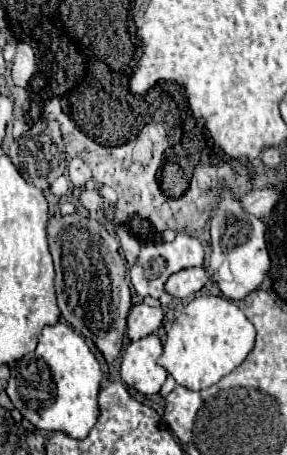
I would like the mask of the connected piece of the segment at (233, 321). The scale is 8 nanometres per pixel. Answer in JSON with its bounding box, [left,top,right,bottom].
[158,296,256,390]

